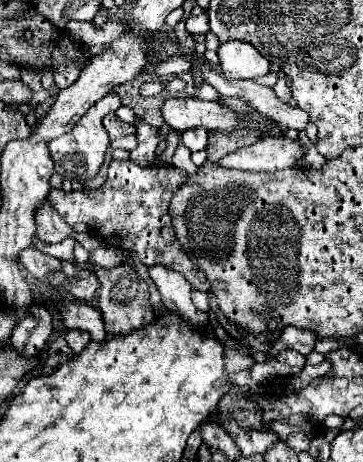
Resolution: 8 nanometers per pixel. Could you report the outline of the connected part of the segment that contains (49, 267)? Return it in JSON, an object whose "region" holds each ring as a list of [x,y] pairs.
{"region":[[[34,246],[26,248],[26,252],[22,252],[22,256],[18,256],[18,260],[20,260],[20,264],[24,264],[24,268],[32,276],[36,276],[38,280],[44,280],[44,282],[48,280],[50,274],[54,274],[54,272],[58,272],[62,268],[58,258],[46,256],[46,254],[38,252]]]}

